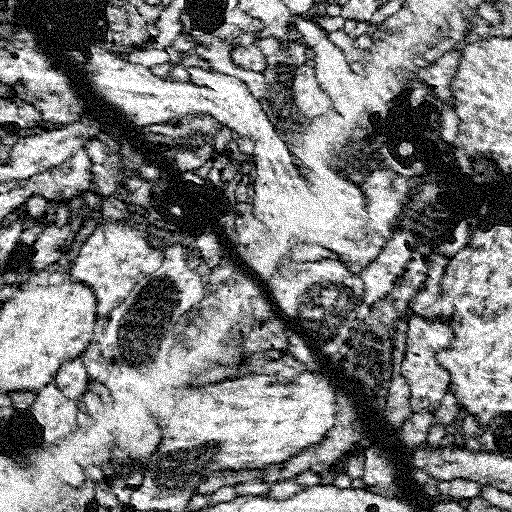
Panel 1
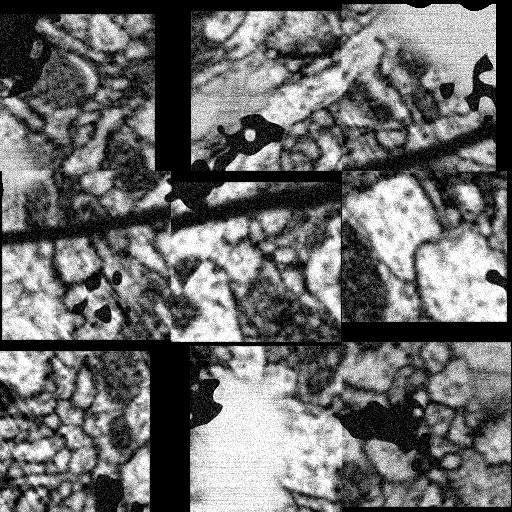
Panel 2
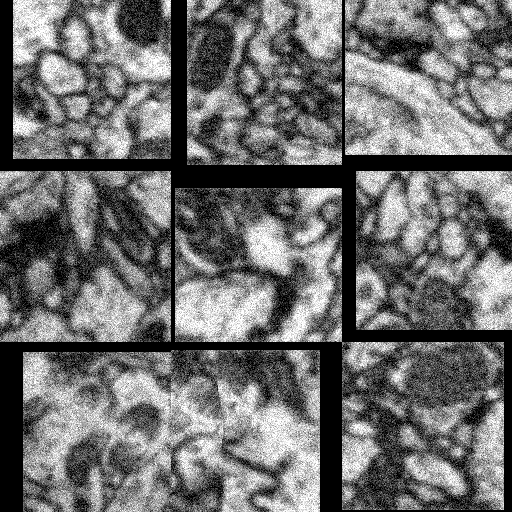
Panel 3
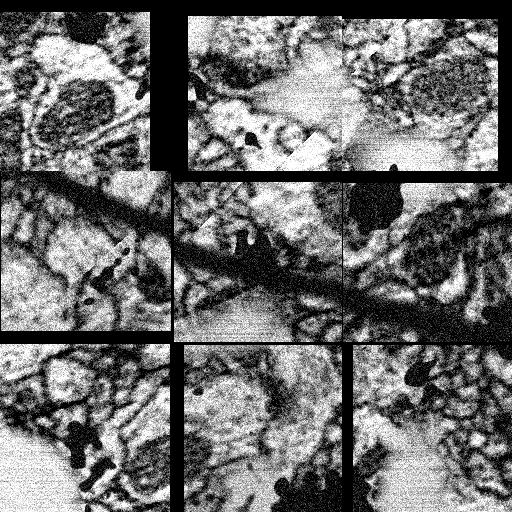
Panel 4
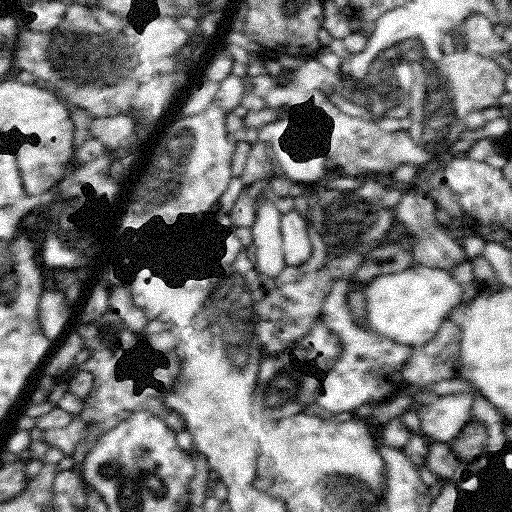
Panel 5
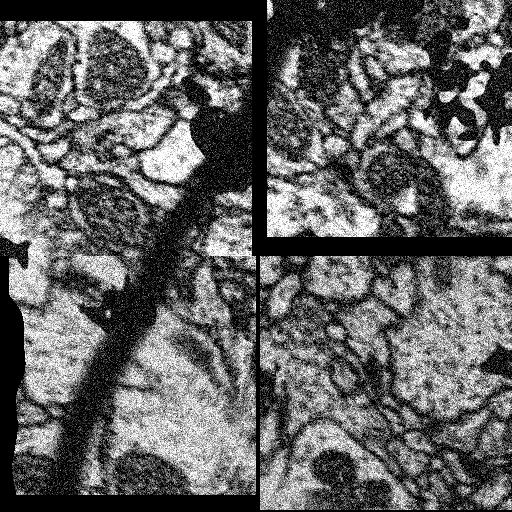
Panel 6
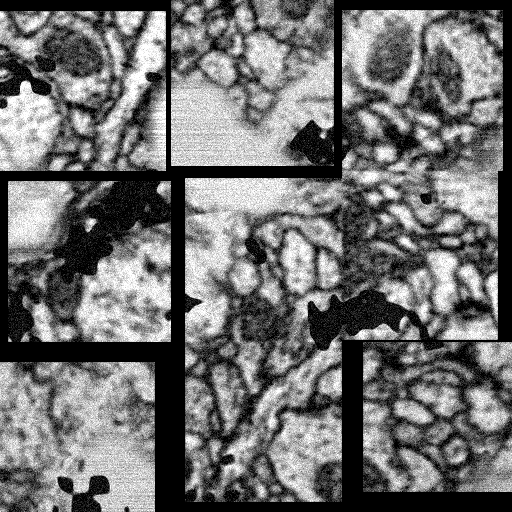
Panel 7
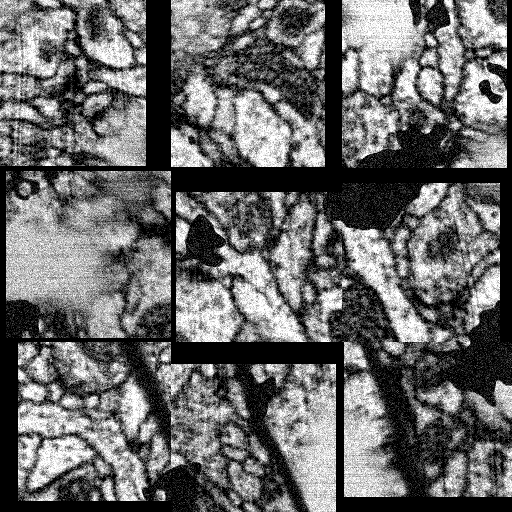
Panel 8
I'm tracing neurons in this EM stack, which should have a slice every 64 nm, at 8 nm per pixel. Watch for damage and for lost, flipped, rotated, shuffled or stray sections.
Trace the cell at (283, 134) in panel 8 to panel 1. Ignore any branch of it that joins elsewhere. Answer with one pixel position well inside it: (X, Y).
(116, 259)

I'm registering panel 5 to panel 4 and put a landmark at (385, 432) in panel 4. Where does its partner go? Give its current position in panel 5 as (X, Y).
(124, 441)

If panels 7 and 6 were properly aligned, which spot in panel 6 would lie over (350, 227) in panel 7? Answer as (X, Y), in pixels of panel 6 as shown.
(99, 220)

